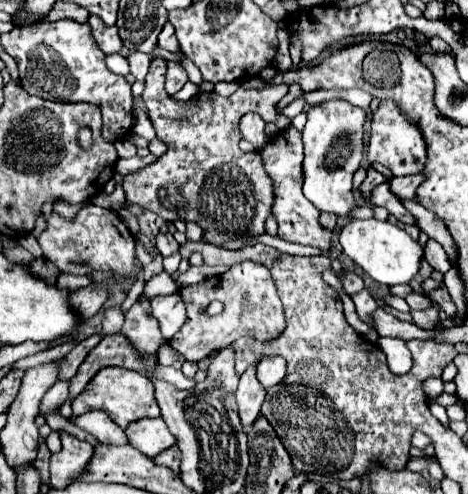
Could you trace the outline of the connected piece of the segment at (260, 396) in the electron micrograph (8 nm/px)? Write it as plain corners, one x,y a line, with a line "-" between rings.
249,365
247,371
239,379
239,387
235,391
235,399
239,405
239,417
245,429
251,429
255,419
259,417
261,403
265,399
265,389
257,379
255,365

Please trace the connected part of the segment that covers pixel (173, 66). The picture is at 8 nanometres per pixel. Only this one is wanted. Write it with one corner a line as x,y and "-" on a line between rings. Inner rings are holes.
175,61
167,63
165,91
167,91
169,95
173,95
173,93
177,93
185,83
187,83
187,73
185,73
185,69
183,69
179,63
175,63

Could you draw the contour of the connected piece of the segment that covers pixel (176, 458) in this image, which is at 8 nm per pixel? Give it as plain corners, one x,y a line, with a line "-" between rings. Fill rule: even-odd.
173,445
171,449
165,449
163,453
159,453
159,457
155,457
155,461
159,461
159,465
167,465
169,469
175,469
175,473
179,473
179,461
181,461
179,447

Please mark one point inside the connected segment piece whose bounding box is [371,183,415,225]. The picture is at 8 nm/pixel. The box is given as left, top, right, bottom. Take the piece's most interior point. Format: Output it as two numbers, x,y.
382,196

